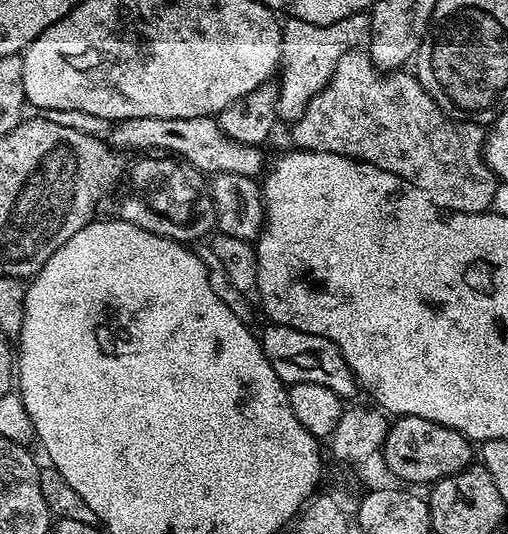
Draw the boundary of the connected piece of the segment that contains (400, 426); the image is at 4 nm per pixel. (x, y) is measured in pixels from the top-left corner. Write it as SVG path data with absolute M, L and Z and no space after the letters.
M399 416L390 423L383 447L384 454L386 466L403 479L400 481L424 486L432 486L438 480L463 471L475 460L474 445L459 430L418 416Z

